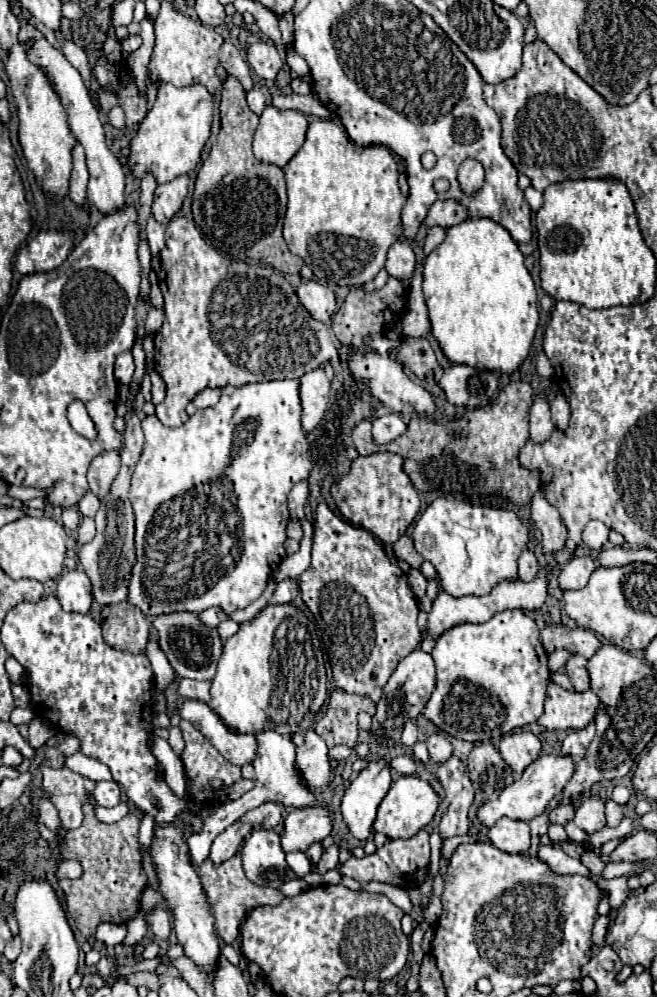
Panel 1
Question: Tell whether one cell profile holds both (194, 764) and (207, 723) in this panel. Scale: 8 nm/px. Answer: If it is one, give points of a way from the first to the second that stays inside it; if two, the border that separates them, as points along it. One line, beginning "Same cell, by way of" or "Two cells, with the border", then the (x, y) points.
Two cells, with the border (182, 719), (198, 728), (199, 732), (205, 735), (205, 738), (213, 744), (225, 760), (241, 769)

